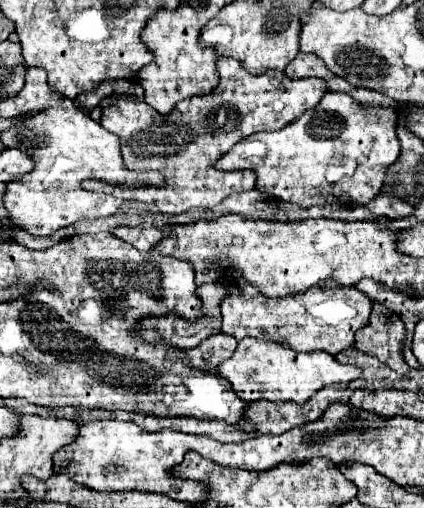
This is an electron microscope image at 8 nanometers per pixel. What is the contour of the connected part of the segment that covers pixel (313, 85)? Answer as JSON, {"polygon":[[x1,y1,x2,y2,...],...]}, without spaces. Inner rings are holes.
{"polygon":[[232,57,218,59,218,75,220,83,210,95,202,95,202,99,186,99,168,115,154,111,144,101,134,103,130,99,120,99,118,103,102,109,100,125,120,137,126,167,134,171,158,169,166,179,166,187,144,187,134,193,134,187,118,189,94,179,82,183,82,187,90,191,106,191,126,201,134,199,152,203,160,213,168,215,184,213,194,207,212,209,232,193,256,189,254,171,220,171,214,167,216,161,222,159,222,155,226,155,240,139,246,139,252,133,278,131,286,127,304,111,316,107,328,87,324,79,290,79,284,71,264,71,262,75,252,75]]}

